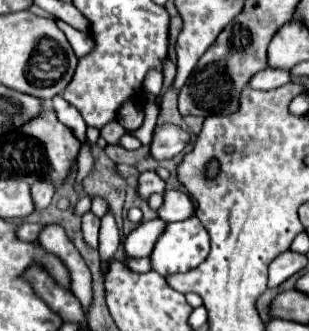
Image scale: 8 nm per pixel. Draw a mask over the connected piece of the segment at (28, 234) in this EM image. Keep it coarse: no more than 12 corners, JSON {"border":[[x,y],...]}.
{"border":[[22,223],[16,235],[22,241],[36,241],[42,225]]}

